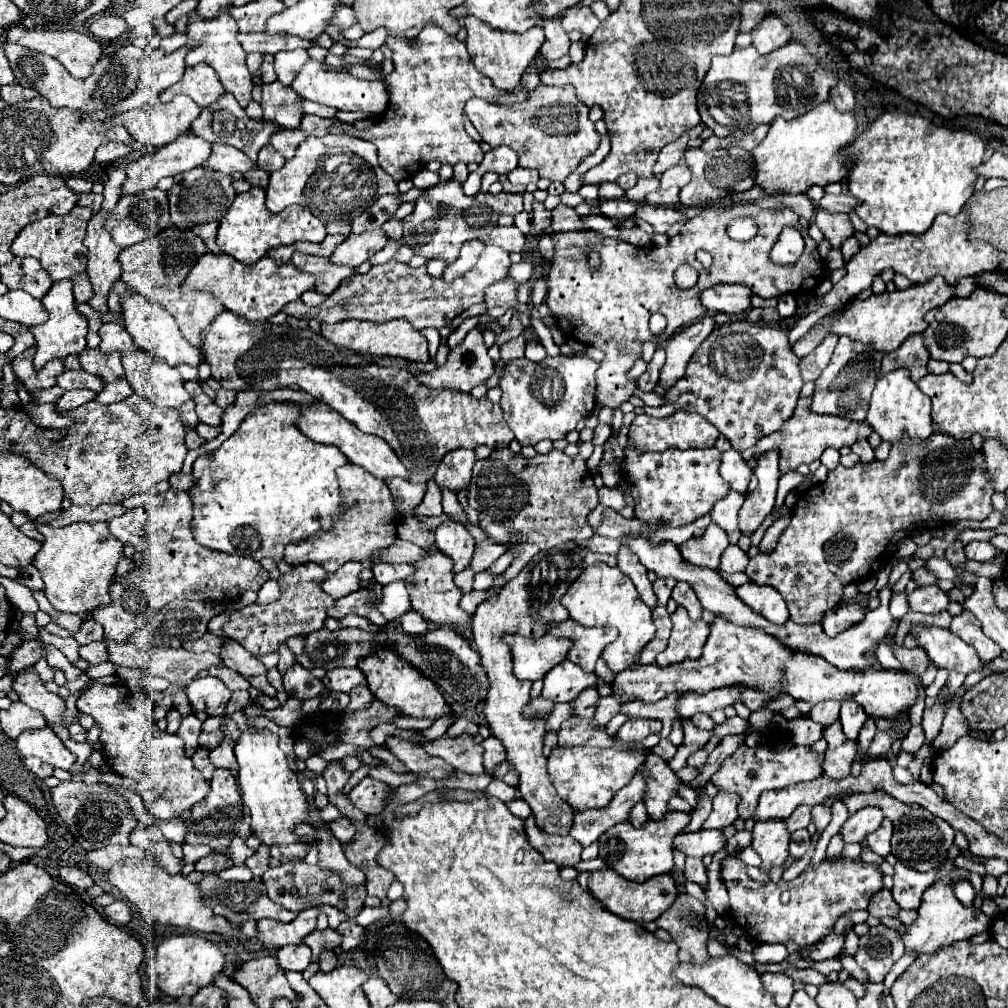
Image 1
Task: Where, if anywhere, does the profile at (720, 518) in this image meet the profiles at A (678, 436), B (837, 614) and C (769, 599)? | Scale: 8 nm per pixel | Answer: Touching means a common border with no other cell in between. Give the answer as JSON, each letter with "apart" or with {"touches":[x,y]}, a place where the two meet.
{"A":"apart","B":"apart","C":"apart"}

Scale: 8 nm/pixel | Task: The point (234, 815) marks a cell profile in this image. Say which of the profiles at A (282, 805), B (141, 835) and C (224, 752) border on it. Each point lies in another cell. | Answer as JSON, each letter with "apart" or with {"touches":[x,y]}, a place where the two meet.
{"A":{"touches":[242,803]},"B":"apart","C":{"touches":[226,768]}}

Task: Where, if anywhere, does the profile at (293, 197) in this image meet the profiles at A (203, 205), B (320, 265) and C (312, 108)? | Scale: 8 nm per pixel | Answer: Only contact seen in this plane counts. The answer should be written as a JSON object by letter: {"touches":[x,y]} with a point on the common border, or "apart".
{"A":"apart","B":"apart","C":"apart"}

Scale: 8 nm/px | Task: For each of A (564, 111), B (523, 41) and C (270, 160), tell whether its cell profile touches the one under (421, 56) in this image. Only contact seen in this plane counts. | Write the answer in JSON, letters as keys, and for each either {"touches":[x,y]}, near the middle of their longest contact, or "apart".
{"A":{"touches":[491,102]},"B":{"touches":[482,73]},"C":{"touches":[277,151]}}

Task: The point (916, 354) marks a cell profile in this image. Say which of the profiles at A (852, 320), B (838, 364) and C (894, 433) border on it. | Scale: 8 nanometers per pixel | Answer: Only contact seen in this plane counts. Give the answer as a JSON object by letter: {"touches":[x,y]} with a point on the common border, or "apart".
{"A":{"touches":[904,341]},"B":{"touches":[881,364]},"C":{"touches":[905,369]}}

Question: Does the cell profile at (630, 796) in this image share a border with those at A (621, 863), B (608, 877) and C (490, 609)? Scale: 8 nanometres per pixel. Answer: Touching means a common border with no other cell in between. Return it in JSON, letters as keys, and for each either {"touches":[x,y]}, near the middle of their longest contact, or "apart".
{"A":{"touches":[610,827]},"B":"apart","C":{"touches":[572,823]}}

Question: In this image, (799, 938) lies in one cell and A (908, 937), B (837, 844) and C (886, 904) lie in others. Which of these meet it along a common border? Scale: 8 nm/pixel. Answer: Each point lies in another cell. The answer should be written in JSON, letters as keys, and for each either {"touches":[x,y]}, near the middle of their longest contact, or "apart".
{"A":"apart","B":{"touches":[835,858]},"C":{"touches":[872,896]}}

